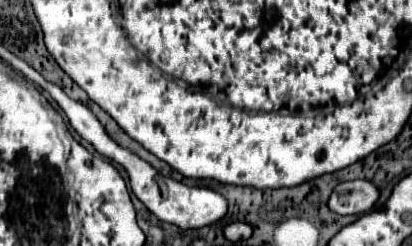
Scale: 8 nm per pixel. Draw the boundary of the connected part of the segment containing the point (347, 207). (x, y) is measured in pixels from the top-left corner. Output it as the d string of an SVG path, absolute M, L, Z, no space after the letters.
M356 179L356 181L340 183L332 191L328 199L328 207L338 215L358 215L370 211L376 199L378 199L378 187L372 185L370 181Z

